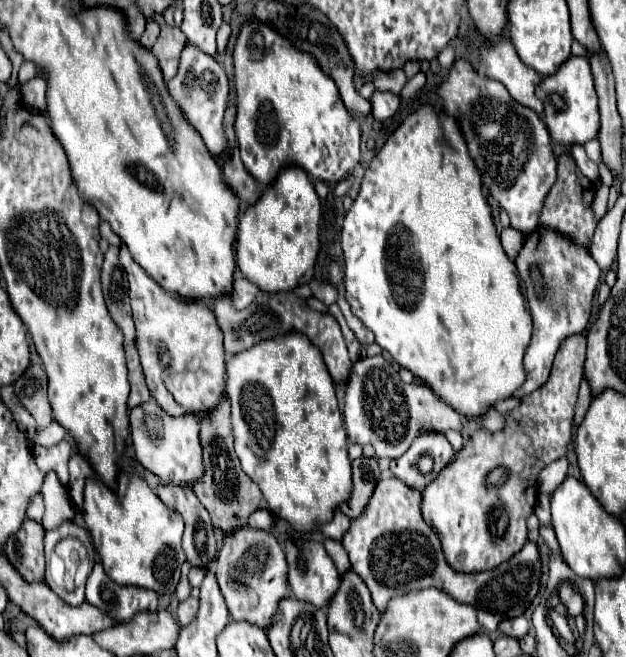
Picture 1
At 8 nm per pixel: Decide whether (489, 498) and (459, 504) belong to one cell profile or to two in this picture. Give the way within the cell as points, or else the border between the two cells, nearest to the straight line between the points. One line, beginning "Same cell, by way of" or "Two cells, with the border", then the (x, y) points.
Same cell, by way of (474, 497)

